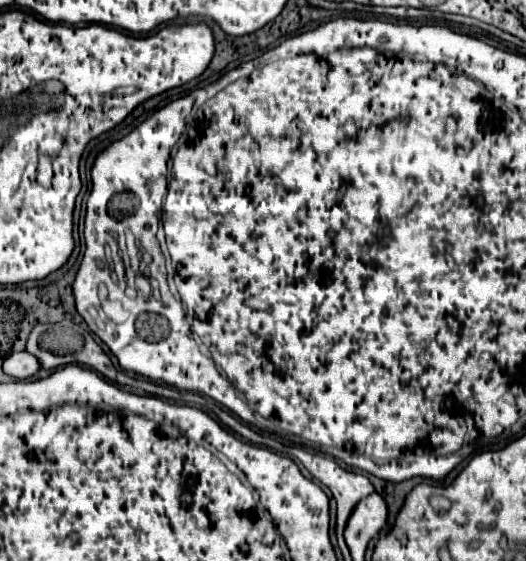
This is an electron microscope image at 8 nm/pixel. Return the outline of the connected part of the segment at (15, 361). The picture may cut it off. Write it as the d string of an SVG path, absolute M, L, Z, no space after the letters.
M23 350L23 352L15 352L11 354L5 362L3 362L3 370L19 380L31 378L41 370L41 362L37 360L37 356L33 356L31 352Z

